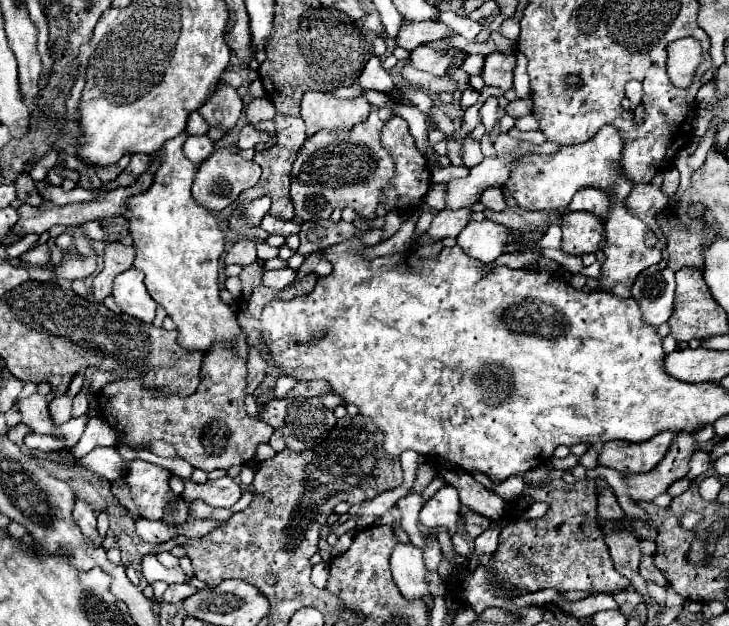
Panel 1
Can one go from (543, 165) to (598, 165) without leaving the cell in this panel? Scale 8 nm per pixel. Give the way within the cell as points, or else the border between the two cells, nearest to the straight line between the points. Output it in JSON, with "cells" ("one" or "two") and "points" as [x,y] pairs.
{"cells":"one","points":[[570,176]]}

